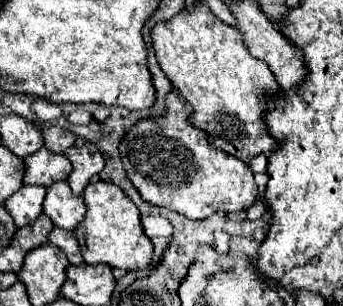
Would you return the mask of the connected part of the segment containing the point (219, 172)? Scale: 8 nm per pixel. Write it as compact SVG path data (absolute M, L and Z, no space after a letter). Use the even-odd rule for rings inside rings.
M173 88L167 96L165 116L141 120L125 134L119 152L131 182L149 204L169 208L189 220L205 220L215 212L247 210L257 198L251 166L213 148L209 134L191 124L191 114L191 106Z

